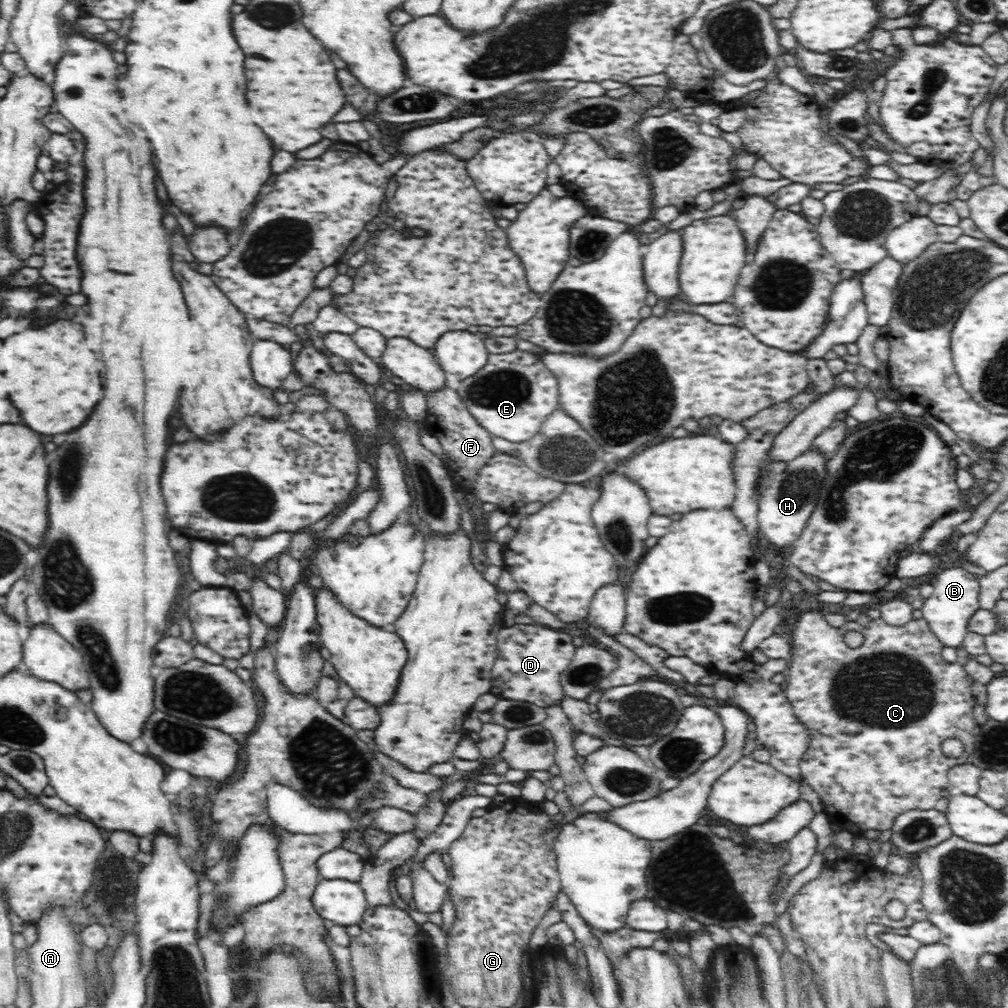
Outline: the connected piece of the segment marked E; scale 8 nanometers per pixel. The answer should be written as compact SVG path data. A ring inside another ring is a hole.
M526 350L489 354L486 366L460 383L458 395L478 423L494 436L515 443L526 442L540 433L542 423L559 407L558 379L546 372L539 354Z

